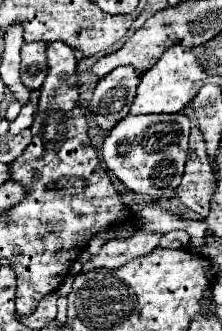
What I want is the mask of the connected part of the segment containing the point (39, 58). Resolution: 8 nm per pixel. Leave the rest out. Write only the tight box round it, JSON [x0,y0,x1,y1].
[22,42,46,90]

